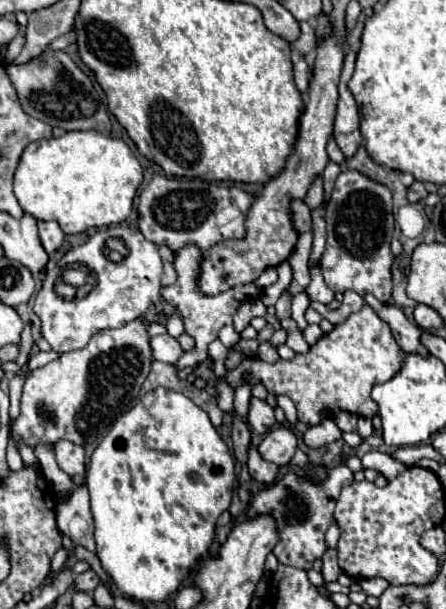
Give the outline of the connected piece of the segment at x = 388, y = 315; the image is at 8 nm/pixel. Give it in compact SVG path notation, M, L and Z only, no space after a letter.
M367 296L365 302L391 326L391 332L397 340L397 344L407 352L407 354L419 354L423 358L429 356L429 350L423 346L421 338L423 338L423 330L405 318L405 314L397 308L397 306L387 306L387 304L377 304L377 300L373 300L373 296Z

